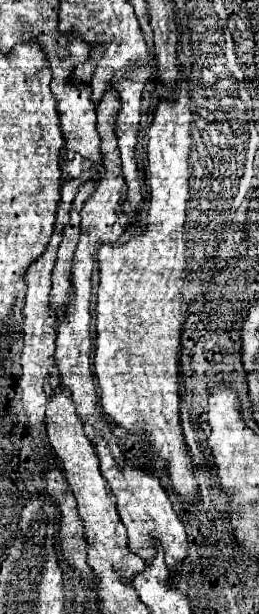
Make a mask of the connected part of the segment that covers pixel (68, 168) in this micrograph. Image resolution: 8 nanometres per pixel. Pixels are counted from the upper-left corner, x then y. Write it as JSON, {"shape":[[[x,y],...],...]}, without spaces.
{"shape":[[[75,157],[73,161],[63,161],[61,163],[61,171],[63,171],[63,177],[79,177],[79,171],[81,171],[81,163],[83,163],[83,157]]]}

